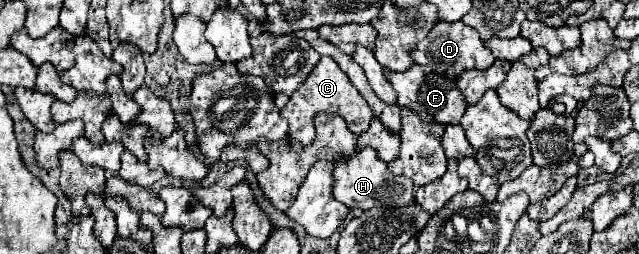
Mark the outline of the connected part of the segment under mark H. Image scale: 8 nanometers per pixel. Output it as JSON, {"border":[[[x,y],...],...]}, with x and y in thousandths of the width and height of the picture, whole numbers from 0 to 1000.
{"border":[[[573,575],[567,591],[557,583],[554,606],[548,606],[545,622],[532,622],[523,630],[523,780],[535,803],[541,803],[545,819],[567,819],[567,827],[579,827],[579,819],[595,819],[595,811],[635,811],[645,795],[645,724],[638,717],[638,701],[632,693],[617,693],[607,654],[588,614],[588,591]]]}

